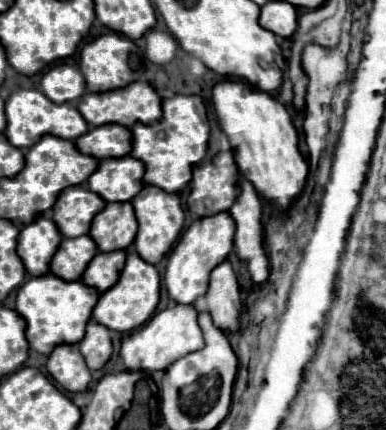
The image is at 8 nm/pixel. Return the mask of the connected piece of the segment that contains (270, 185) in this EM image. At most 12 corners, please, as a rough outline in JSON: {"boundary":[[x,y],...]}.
{"boundary":[[245,82],[213,104],[241,176],[277,210],[309,168],[285,106]]}

